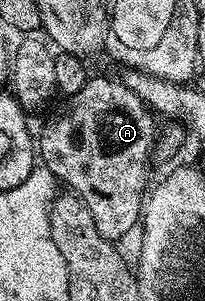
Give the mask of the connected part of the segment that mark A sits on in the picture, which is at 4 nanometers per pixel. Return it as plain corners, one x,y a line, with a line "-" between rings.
92,76
77,91
77,95
66,98
62,102
63,110
56,117
47,121
43,134
37,137
37,153
42,164
49,167
56,182
70,187
89,207
93,214
93,223
97,231
109,242
119,243
119,240
140,224
145,204
145,194
148,192
147,172
151,169
151,153
157,149
157,129
155,133
156,114
148,109
147,104
129,87
125,87
122,80
111,77

